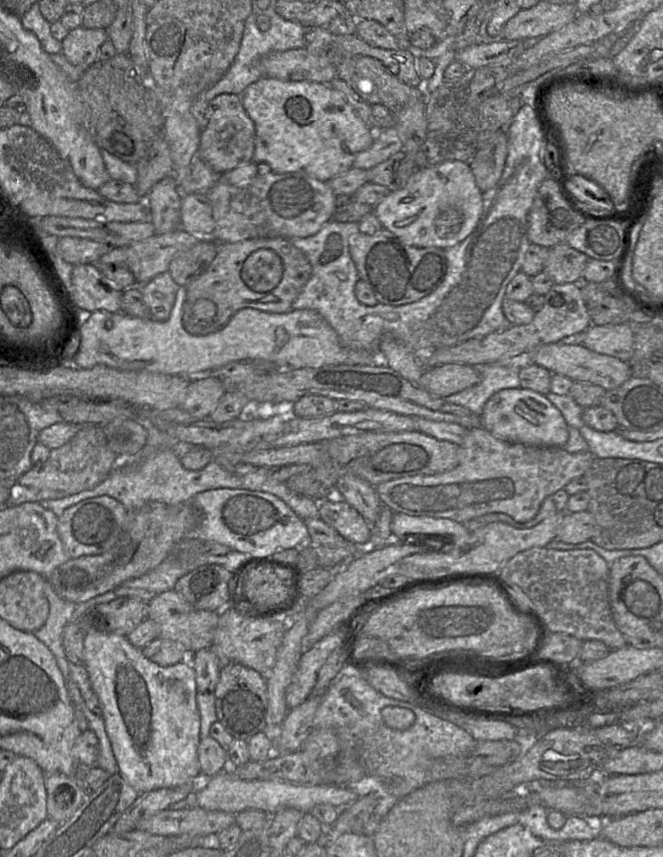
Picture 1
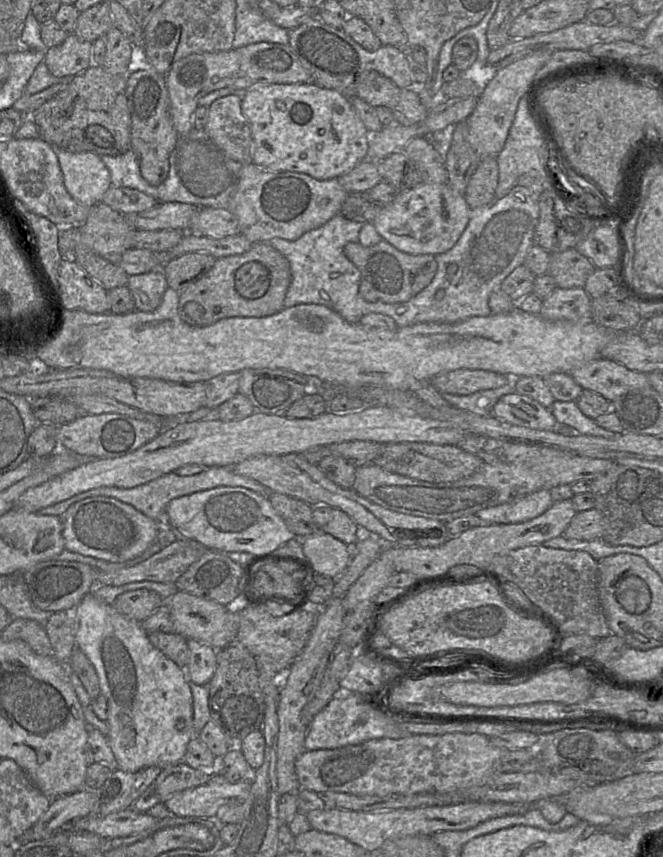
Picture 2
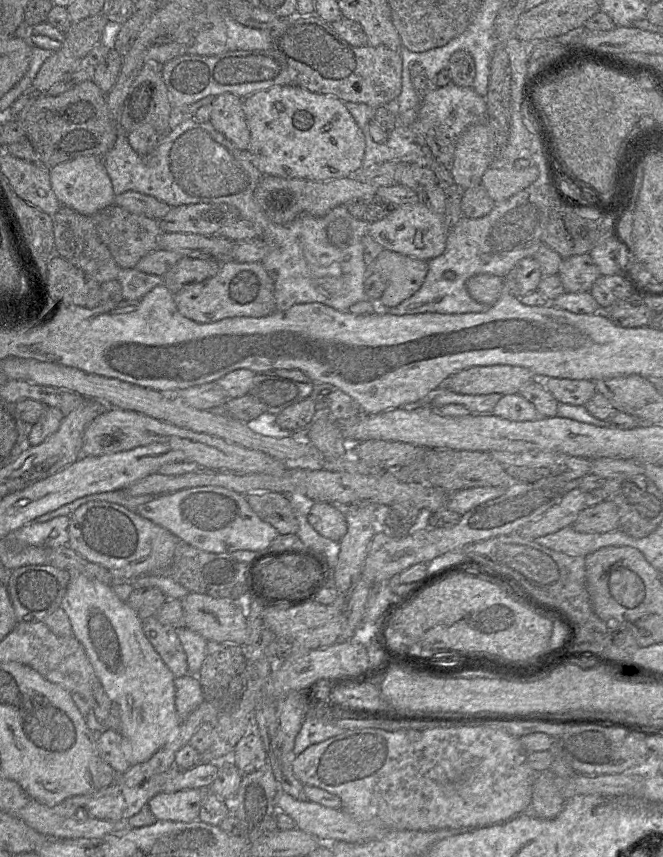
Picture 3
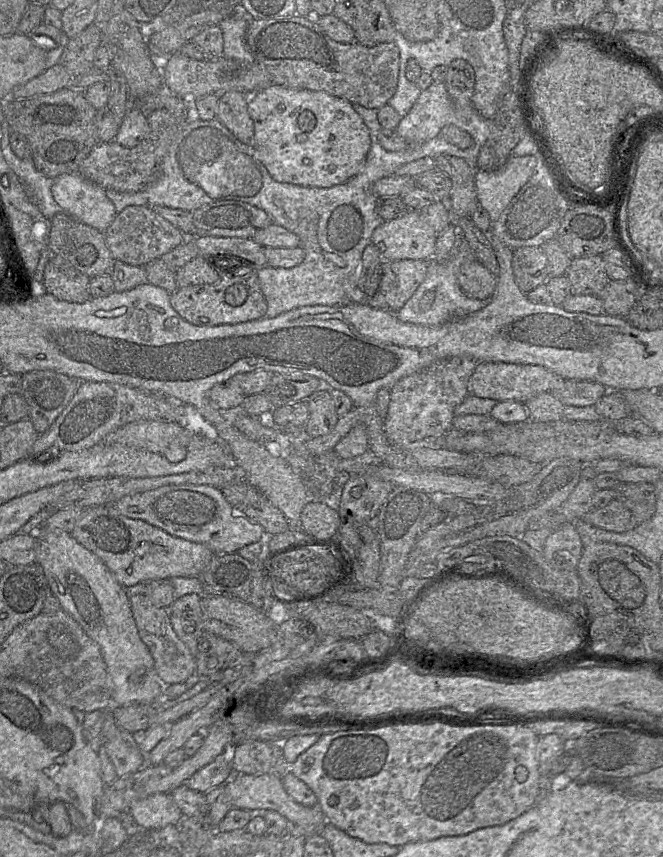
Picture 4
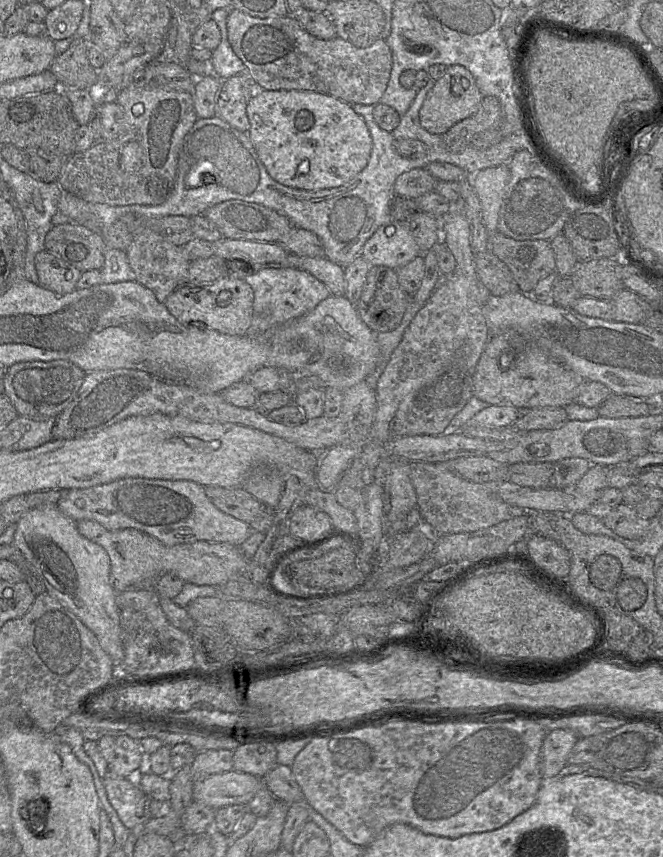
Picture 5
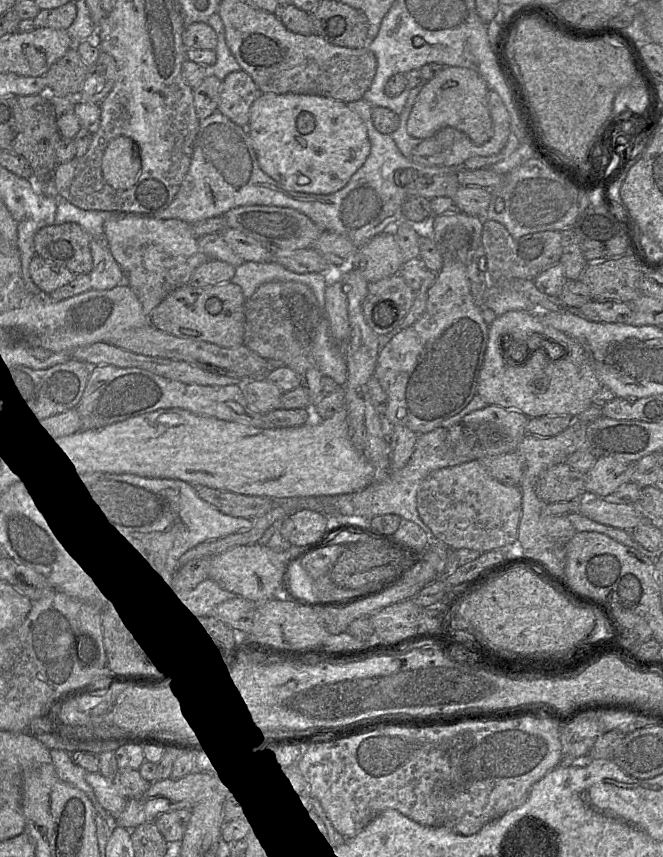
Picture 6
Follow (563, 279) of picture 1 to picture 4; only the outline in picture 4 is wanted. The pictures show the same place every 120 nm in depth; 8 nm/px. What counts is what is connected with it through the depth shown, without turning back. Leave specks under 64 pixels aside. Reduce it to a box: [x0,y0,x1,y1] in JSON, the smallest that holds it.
[566,255,610,297]

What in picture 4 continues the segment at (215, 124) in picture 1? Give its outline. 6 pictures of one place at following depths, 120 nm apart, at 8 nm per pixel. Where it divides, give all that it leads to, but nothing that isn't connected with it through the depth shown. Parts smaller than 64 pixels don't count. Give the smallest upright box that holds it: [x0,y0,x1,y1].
[216,90,254,145]

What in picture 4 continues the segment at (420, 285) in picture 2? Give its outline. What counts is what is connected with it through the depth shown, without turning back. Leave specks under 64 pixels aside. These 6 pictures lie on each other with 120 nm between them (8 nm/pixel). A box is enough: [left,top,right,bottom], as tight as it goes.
[387,260,427,312]

